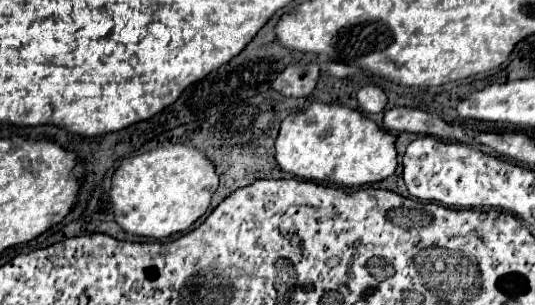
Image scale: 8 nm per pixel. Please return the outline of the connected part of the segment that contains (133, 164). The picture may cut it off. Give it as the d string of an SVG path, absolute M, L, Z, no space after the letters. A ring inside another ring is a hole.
M166 145L150 153L124 159L112 181L112 205L116 223L140 237L166 239L186 231L208 209L214 191L218 189L216 167L206 155L188 145Z

